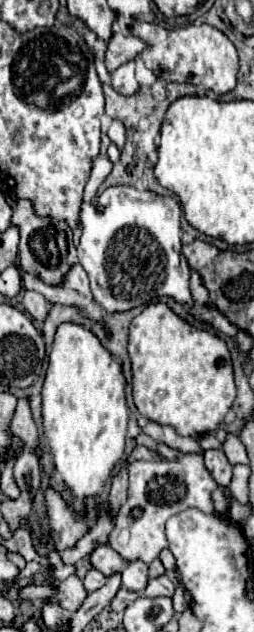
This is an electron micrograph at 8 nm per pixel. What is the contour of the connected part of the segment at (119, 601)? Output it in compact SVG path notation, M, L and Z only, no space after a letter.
M121 587L121 589L117 591L117 595L113 597L113 601L111 601L111 609L117 611L117 613L121 613L121 611L125 611L127 605L133 603L137 597L139 597L137 591L129 591L127 587Z

